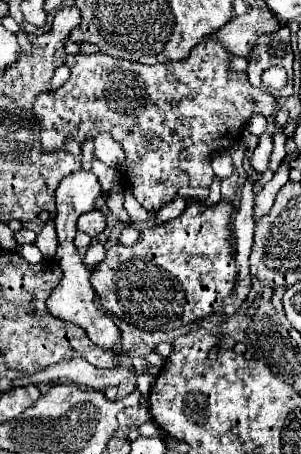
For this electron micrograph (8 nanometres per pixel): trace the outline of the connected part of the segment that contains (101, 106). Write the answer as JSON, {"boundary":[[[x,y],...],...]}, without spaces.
{"boundary":[[[202,40],[184,60],[152,66],[112,58],[106,54],[68,56],[66,66],[72,72],[70,78],[60,86],[60,90],[40,94],[34,102],[34,112],[42,128],[42,144],[50,152],[62,146],[68,136],[84,142],[86,136],[110,132],[122,144],[128,158],[126,170],[122,172],[122,182],[132,188],[136,200],[148,212],[156,212],[168,204],[182,186],[210,186],[214,176],[210,168],[212,154],[230,150],[240,140],[240,134],[254,112],[264,116],[274,112],[274,96],[254,88],[244,72],[230,72],[230,58],[232,56],[216,40]]]}

